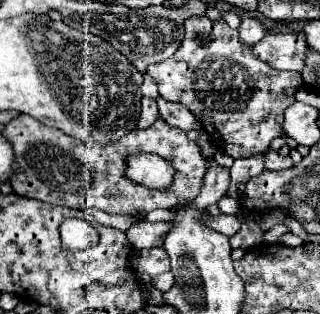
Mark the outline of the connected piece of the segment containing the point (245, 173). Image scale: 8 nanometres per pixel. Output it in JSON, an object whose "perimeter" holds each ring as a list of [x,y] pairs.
{"perimeter":[[[262,153],[248,157],[248,159],[236,159],[234,165],[230,167],[230,187],[226,191],[228,197],[240,197],[244,195],[244,187],[248,179],[260,175],[264,171],[264,157]]]}

